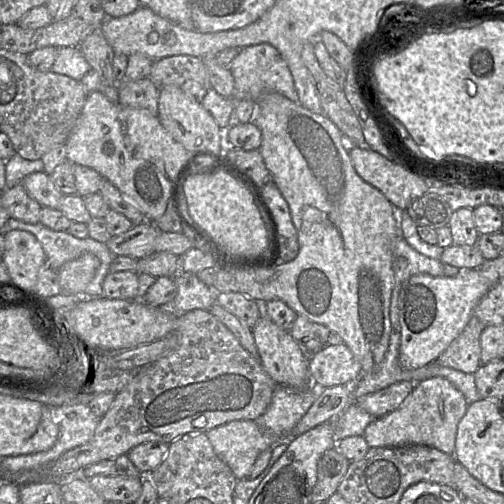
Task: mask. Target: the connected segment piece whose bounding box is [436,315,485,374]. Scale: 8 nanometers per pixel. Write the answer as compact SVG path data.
M473 315L462 333L454 339L436 362L464 373L474 374L481 364L480 337L484 325Z

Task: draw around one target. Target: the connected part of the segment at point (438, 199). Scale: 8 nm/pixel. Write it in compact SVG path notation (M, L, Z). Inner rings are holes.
M427 192L414 200L406 212L417 226L438 229L448 225L453 211L442 196Z

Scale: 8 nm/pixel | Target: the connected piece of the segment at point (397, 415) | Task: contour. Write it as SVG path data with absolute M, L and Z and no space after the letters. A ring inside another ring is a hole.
M442 377L425 379L415 383L399 408L371 422L363 437L369 448L424 445L454 455L457 427L467 407L464 395L450 381Z

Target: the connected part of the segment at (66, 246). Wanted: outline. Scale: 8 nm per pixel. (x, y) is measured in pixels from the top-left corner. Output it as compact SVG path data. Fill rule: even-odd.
M10 218L7 221L5 229L3 231L9 230L24 230L34 235L37 240L42 244L43 250L47 258L47 265L53 268L54 270L58 270L64 263L74 260L85 253L91 253L97 256L100 261L100 265L95 273L95 276L85 288L84 294L82 296L87 298L89 296L101 297L103 295L103 281L110 272L109 268L112 260L115 256L117 256L109 250L105 243L99 242L90 237L79 239L71 235L67 231L52 230L40 222L36 224L29 224L14 218Z

